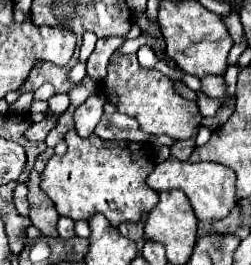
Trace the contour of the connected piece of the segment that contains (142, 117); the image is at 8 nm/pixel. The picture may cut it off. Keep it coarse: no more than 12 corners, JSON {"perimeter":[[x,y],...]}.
{"perimeter":[[136,55],[108,65],[100,89],[150,135],[194,139],[204,115]]}

